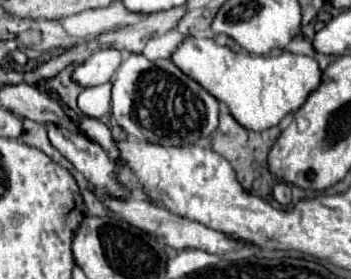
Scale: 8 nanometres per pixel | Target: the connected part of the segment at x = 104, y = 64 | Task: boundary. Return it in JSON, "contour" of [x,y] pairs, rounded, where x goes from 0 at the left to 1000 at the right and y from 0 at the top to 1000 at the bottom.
{"contour":[[[274,179],[205,251],[205,287],[234,315],[302,301],[336,251],[342,222],[348,194],[336,179]]]}

